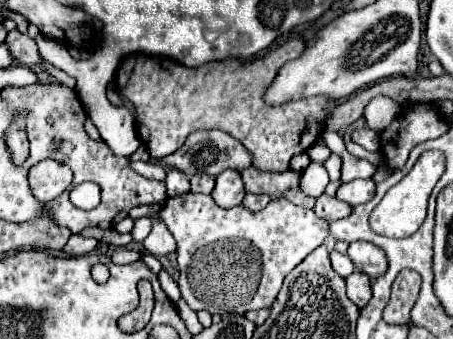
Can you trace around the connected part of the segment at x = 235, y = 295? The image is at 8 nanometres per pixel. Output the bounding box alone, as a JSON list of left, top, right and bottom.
[159,193,329,315]

